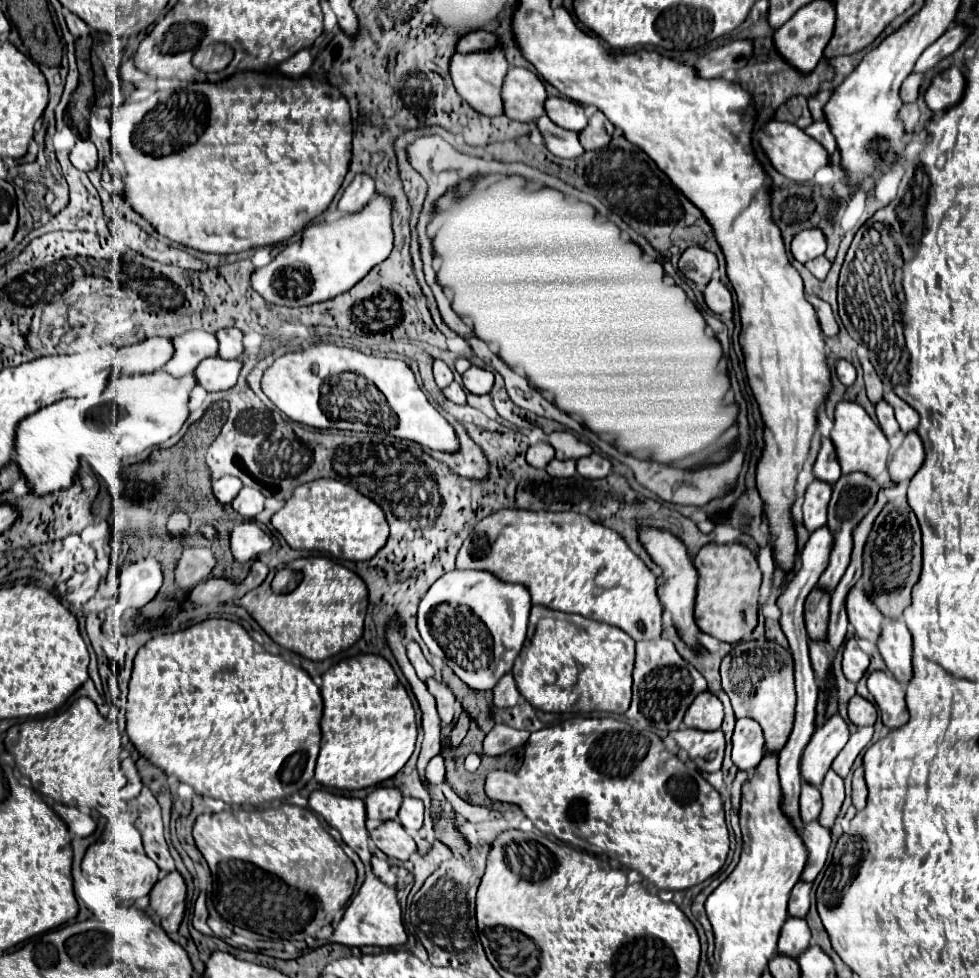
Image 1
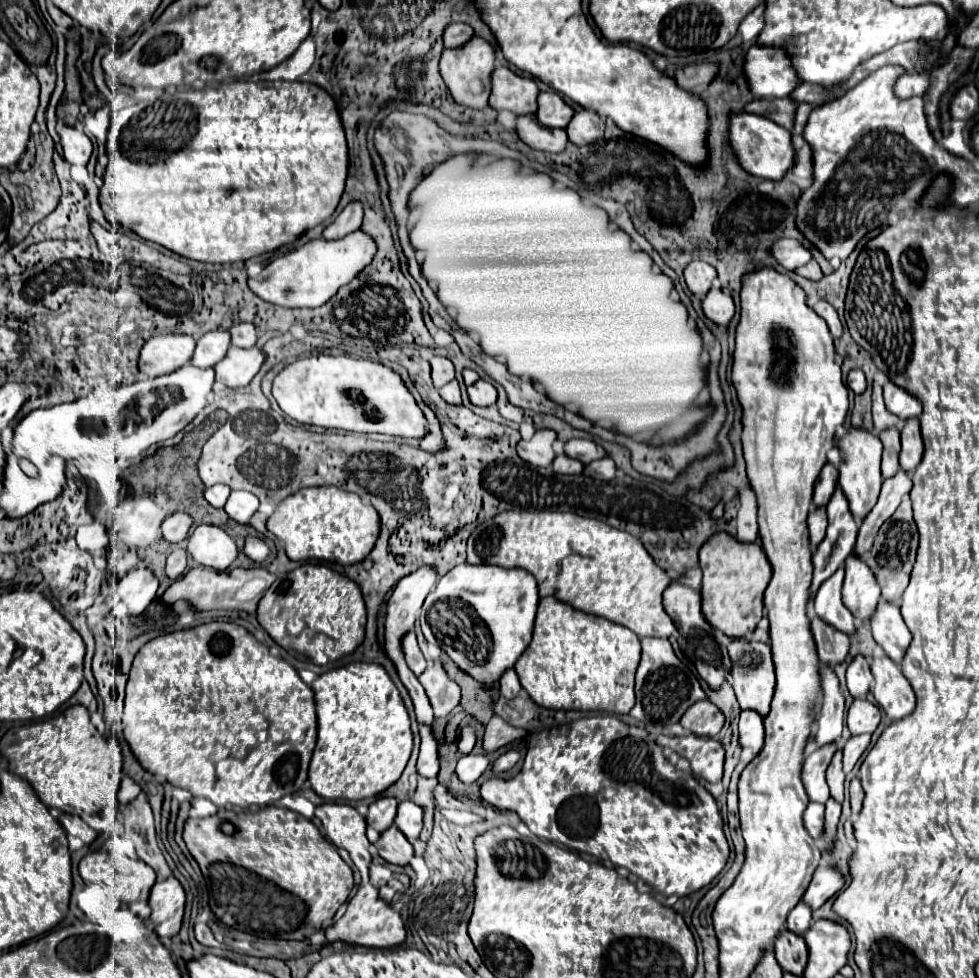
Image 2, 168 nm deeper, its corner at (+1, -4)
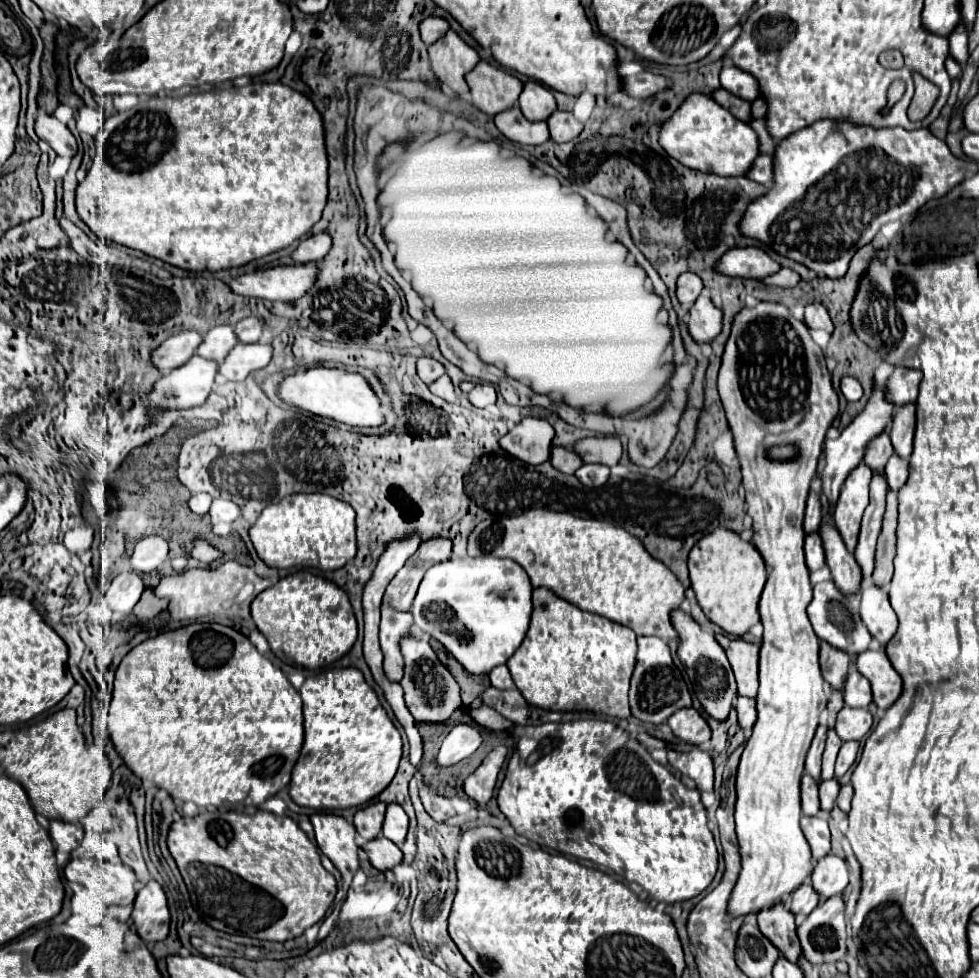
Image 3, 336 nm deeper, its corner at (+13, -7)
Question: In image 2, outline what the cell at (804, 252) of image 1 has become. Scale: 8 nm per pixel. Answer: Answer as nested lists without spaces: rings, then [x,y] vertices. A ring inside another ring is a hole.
[[[778,240],[772,246],[774,258],[788,270],[796,270],[812,260],[812,254],[808,248],[804,248],[798,240]]]

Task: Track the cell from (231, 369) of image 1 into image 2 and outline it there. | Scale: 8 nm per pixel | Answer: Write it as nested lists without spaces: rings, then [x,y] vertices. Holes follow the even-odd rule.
[[[230,346],[226,360],[220,360],[216,370],[216,382],[222,382],[228,388],[248,386],[250,380],[258,374],[264,362],[264,352],[260,348],[234,348]]]

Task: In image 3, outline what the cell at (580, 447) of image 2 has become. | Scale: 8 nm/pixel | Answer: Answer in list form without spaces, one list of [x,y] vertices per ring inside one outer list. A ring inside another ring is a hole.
[[[588,437],[580,439],[574,449],[578,449],[584,463],[602,463],[608,467],[618,465],[622,457],[622,445],[618,437]]]

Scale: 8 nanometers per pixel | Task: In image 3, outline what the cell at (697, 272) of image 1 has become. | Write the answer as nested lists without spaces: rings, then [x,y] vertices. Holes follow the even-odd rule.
[[[686,273],[678,277],[678,289],[676,289],[676,297],[682,305],[682,309],[690,309],[694,305],[694,301],[698,299],[702,291],[702,279],[694,273]]]

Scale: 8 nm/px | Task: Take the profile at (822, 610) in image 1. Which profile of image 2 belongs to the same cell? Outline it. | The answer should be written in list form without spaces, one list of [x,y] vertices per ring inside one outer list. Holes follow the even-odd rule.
[[[814,616],[810,622],[810,630],[816,642],[816,650],[818,650],[818,658],[824,664],[832,664],[832,662],[840,662],[846,658],[848,654],[848,636],[840,630],[836,630],[834,626],[826,624],[822,618]]]

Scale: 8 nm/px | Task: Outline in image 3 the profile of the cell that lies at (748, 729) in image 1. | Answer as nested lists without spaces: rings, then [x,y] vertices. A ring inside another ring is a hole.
[[[738,697],[736,711],[738,711],[738,721],[740,721],[740,727],[742,729],[752,727],[756,723],[756,699]]]

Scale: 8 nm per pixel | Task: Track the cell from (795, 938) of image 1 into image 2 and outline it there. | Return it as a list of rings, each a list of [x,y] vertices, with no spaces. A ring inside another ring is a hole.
[[[800,902],[800,904],[788,914],[786,928],[788,928],[790,932],[794,932],[796,936],[802,936],[802,934],[808,930],[810,922],[812,922],[812,912],[810,912],[810,908],[806,908],[806,904]]]

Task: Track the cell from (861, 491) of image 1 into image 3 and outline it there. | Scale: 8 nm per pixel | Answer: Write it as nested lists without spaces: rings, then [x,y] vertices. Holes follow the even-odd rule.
[[[826,581],[826,583],[818,583],[814,587],[814,599],[808,607],[808,617],[812,621],[812,627],[814,627],[814,633],[818,635],[818,639],[826,641],[828,645],[848,653],[848,655],[860,655],[862,651],[868,649],[870,641],[872,641],[872,635],[868,633],[864,621],[860,619],[860,613],[850,607],[850,599],[832,583],[832,581]]]

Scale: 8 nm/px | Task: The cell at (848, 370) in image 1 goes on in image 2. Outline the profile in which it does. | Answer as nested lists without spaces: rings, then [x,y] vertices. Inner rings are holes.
[[[850,370],[846,382],[848,382],[848,388],[852,388],[854,394],[862,394],[866,390],[866,378],[864,378],[862,370]]]

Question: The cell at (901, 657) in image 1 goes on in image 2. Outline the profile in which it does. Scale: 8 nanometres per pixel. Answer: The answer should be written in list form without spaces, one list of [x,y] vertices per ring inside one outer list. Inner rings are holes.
[[[880,600],[880,606],[870,620],[870,628],[876,644],[886,652],[886,656],[890,656],[890,660],[896,664],[902,664],[912,634],[900,616],[900,608]]]

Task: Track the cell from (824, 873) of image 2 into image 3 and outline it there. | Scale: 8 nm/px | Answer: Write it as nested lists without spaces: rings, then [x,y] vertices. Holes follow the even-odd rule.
[[[826,855],[820,861],[816,861],[812,871],[812,885],[822,895],[822,899],[828,899],[830,895],[838,895],[848,885],[848,863],[842,857]]]

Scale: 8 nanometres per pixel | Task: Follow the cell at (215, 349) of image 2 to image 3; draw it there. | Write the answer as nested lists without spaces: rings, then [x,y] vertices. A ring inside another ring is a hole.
[[[218,325],[204,335],[204,341],[196,353],[206,359],[224,361],[236,343],[238,343],[238,337],[234,333],[234,327],[232,325]]]

